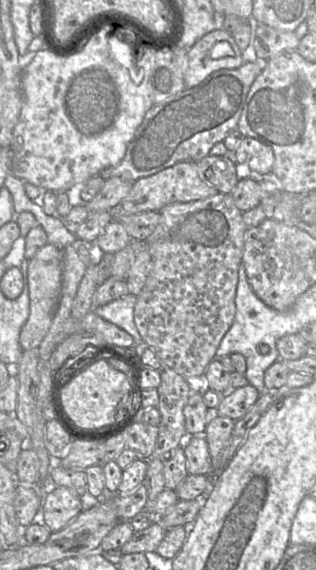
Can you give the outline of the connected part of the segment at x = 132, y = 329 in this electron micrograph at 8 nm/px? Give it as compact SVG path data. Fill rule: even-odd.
M128 294L106 305L94 307L91 311L126 331L132 336L134 345L142 349L145 347L145 342L139 334L134 322L136 301L137 296Z

